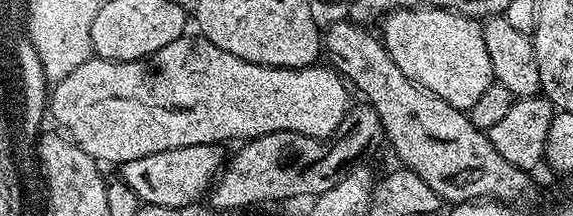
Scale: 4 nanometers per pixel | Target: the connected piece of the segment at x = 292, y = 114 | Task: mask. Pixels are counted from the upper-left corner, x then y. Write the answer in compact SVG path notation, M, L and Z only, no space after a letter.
M189 37L177 38L167 48L159 48L159 52L134 62L89 58L71 76L63 76L52 87L47 98L48 113L53 113L54 120L62 126L58 127L98 163L120 164L139 160L139 156L151 156L151 152L199 144L220 145L231 140L246 142L275 131L294 131L308 138L327 140L351 109L348 85L330 67L319 68L314 64L303 69L281 69L256 65L225 52L203 37Z

